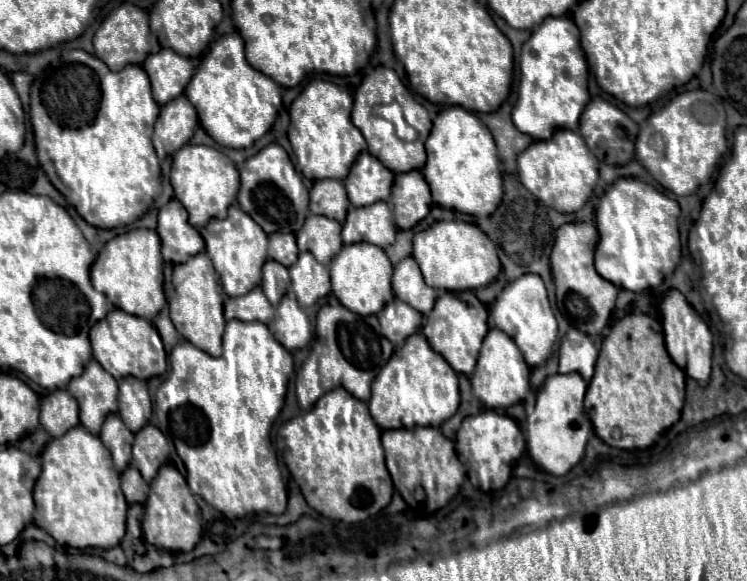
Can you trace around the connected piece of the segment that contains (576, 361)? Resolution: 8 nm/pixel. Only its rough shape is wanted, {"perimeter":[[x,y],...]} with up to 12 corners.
{"perimeter":[[569,329],[559,347],[559,373],[593,377],[597,349]]}

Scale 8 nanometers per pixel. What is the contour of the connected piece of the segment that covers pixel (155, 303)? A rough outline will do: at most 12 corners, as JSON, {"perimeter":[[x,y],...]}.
{"perimeter":[[160,237],[107,241],[91,283],[109,311],[153,321],[165,307]]}

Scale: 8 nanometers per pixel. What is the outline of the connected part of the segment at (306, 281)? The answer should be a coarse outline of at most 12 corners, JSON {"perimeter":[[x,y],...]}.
{"perimeter":[[311,253],[289,267],[301,307],[331,291],[329,269]]}

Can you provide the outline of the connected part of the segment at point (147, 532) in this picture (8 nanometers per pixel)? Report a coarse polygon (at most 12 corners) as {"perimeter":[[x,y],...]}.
{"perimeter":[[159,469],[143,535],[165,551],[191,551],[203,519],[185,477]]}

